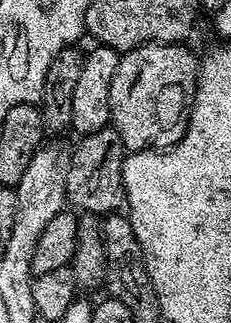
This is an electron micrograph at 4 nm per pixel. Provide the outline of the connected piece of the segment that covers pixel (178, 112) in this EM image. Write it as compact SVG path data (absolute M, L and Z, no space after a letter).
M185 43L141 44L131 52L119 55L116 78L112 78L110 95L110 124L120 134L127 153L165 150L174 147L186 132L190 121L190 111L194 105L194 95L198 85L199 57L186 49Z

